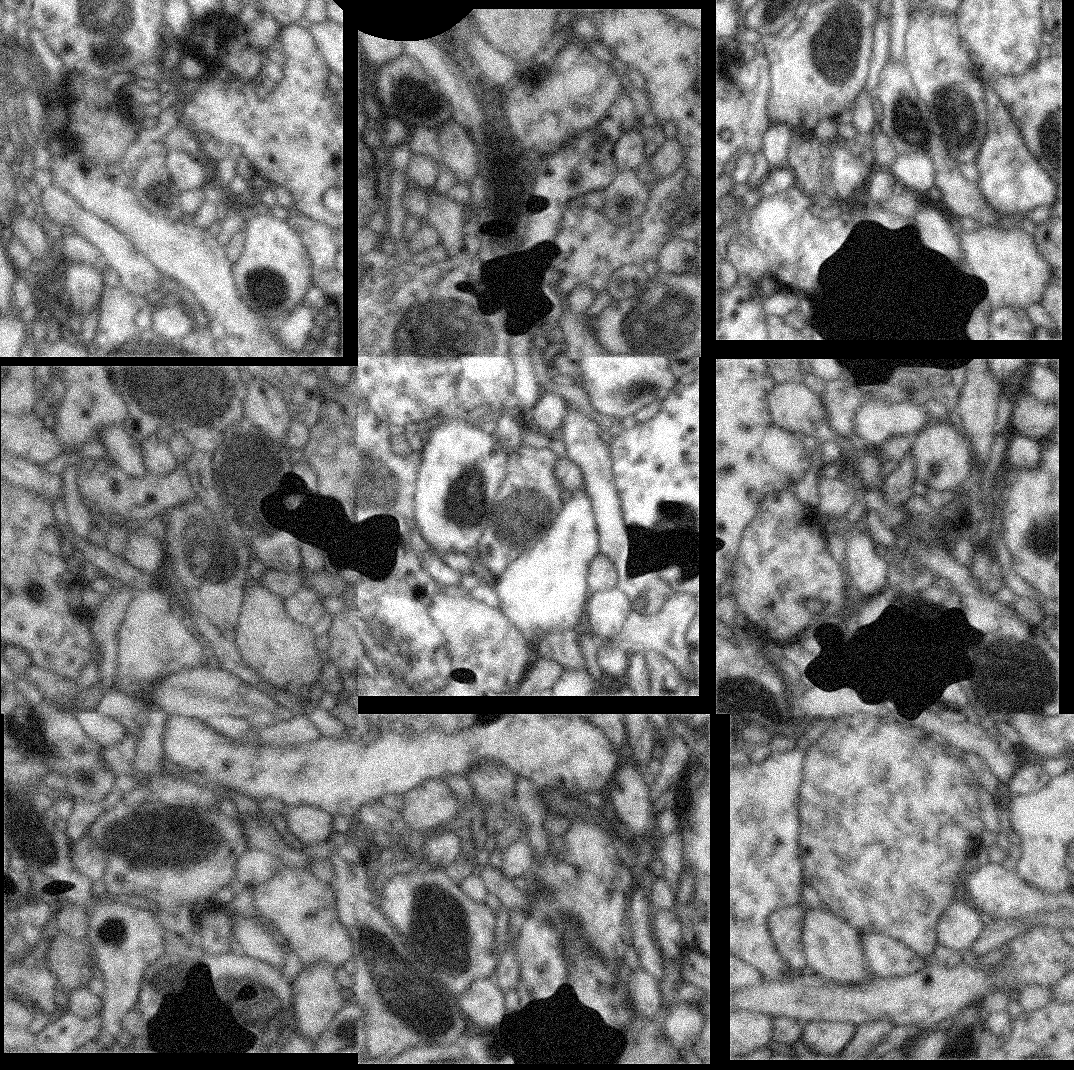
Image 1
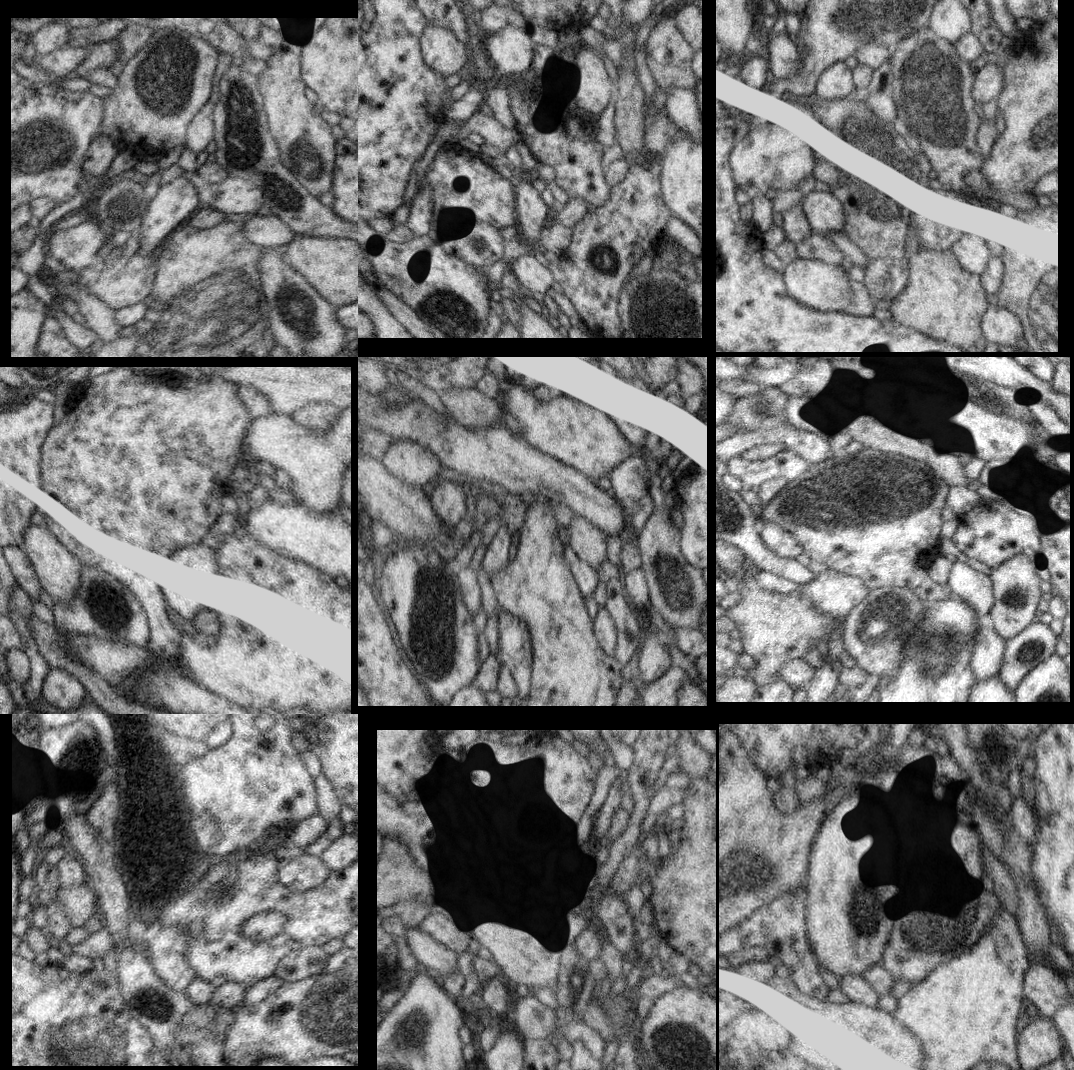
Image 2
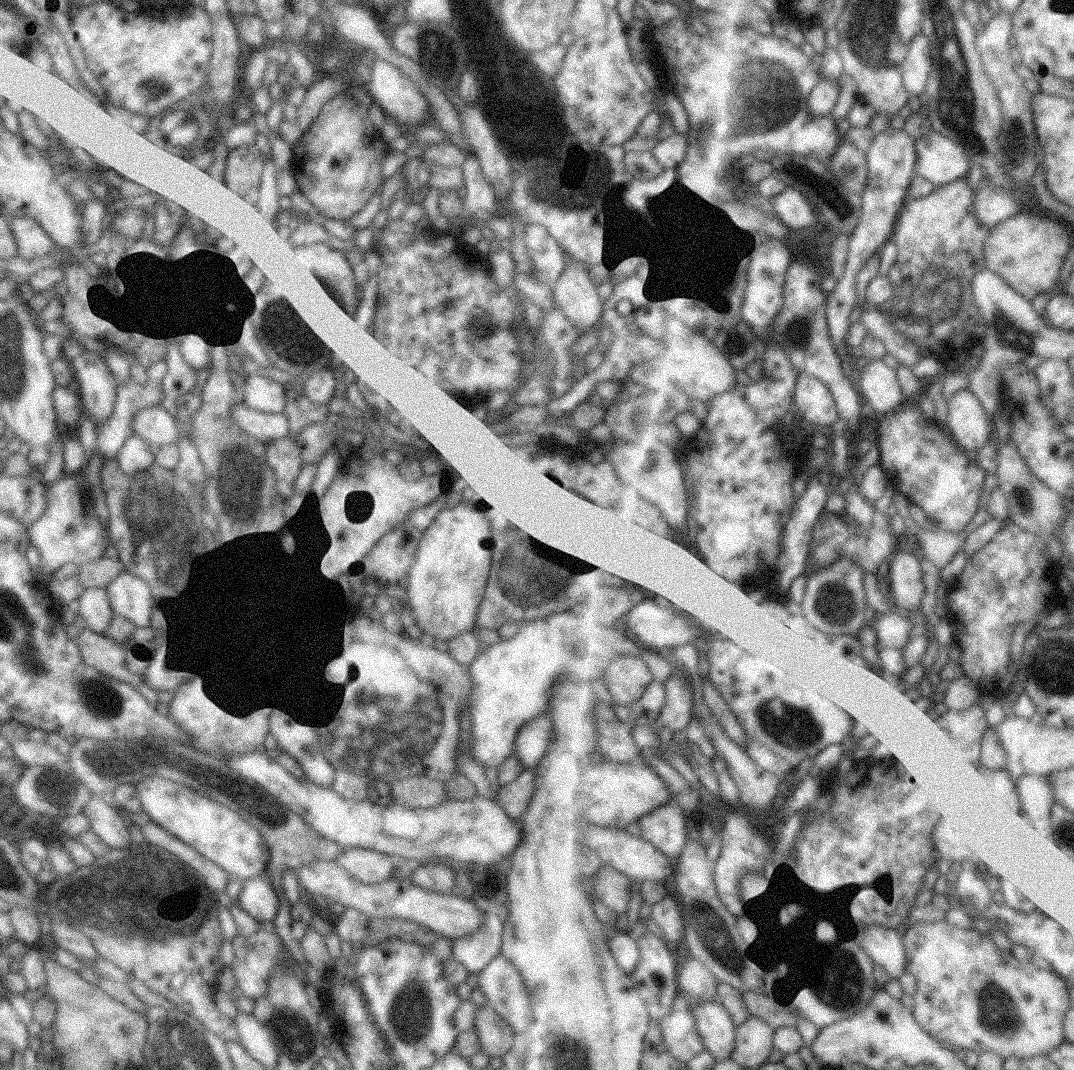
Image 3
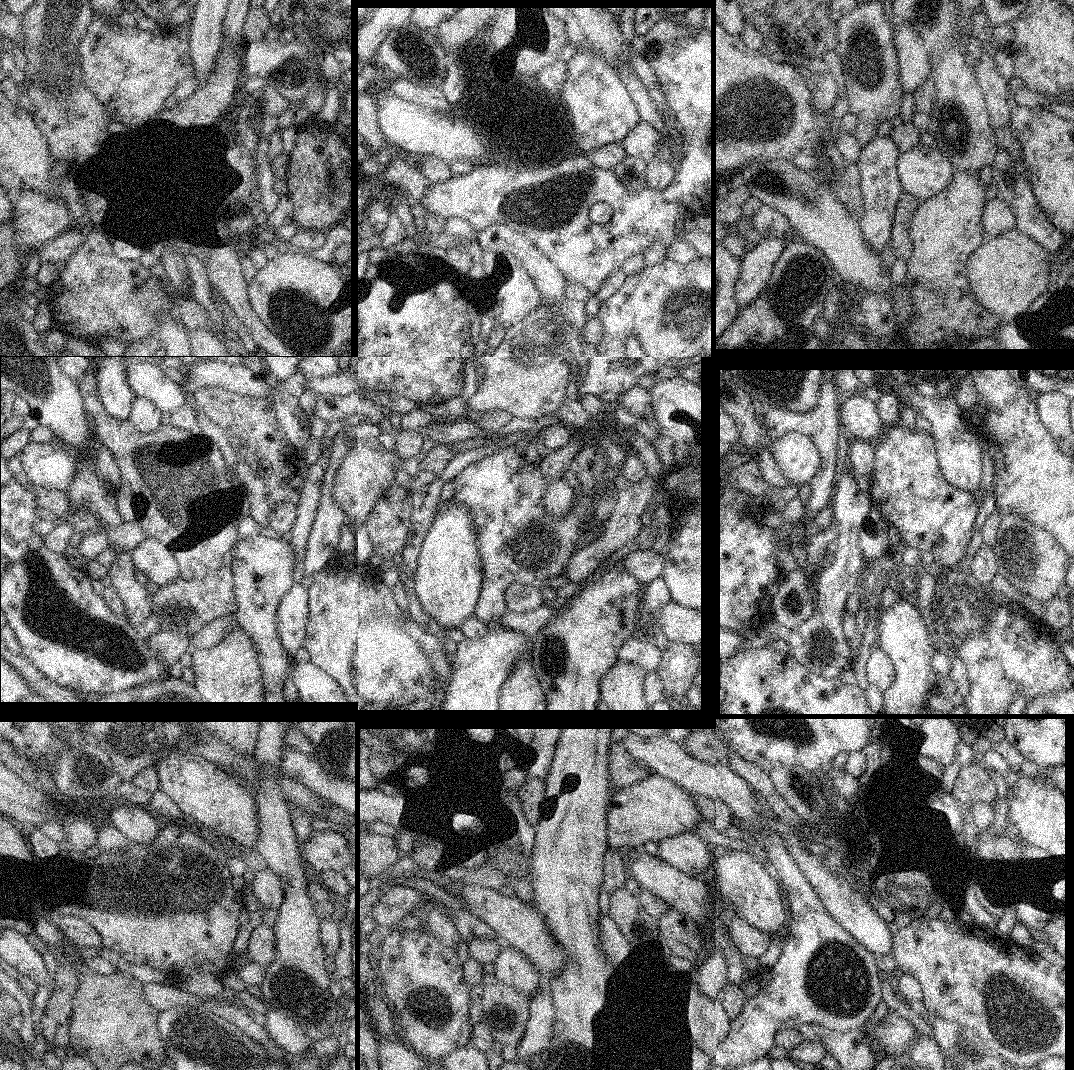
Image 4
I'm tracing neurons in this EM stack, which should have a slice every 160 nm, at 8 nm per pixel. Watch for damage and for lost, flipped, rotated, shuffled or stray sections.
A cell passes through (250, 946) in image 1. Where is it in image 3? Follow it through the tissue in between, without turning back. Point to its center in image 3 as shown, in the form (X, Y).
(257, 1037)

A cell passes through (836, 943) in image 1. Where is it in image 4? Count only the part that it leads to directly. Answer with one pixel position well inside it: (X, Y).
(752, 893)

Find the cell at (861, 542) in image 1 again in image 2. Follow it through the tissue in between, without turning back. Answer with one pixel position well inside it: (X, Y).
(532, 211)

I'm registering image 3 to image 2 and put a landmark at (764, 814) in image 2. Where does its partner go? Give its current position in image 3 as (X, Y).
(390, 479)

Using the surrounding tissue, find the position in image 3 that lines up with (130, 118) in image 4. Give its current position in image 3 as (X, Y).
(148, 113)

